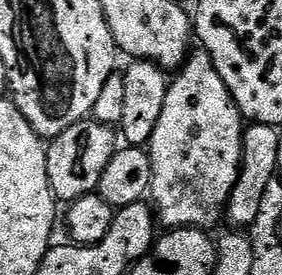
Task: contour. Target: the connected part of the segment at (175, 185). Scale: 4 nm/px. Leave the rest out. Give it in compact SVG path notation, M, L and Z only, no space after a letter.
M195 51L175 76L178 77L170 80L168 98L164 98L164 111L160 114L160 122L156 122L156 130L148 145L152 162L152 182L148 196L156 209L157 223L161 227L163 224L163 229L214 230L218 223L223 223L229 196L241 170L244 121L234 99L230 97L228 86L224 86L224 78L220 78L206 51Z

